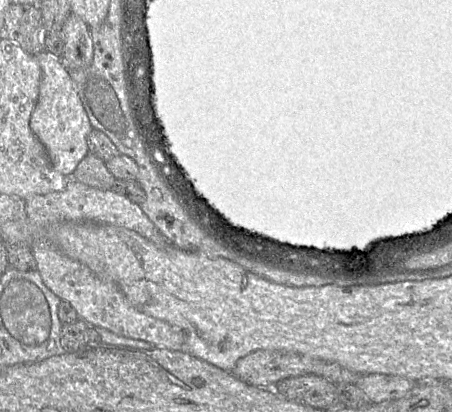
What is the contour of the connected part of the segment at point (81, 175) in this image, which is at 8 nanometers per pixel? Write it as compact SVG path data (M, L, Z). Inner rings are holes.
M88 153L81 160L71 177L87 186L101 190L112 190L116 181L105 163L92 153Z

